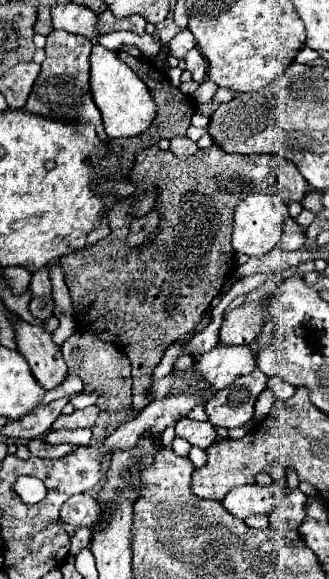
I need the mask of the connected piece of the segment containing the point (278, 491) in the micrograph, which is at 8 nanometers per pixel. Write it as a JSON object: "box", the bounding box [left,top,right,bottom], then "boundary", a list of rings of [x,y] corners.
{"box":[223,485,287,519],"boundary":[[[243,485],[235,487],[233,491],[227,493],[223,499],[223,507],[235,515],[237,519],[247,519],[253,515],[271,515],[273,507],[287,495],[285,487],[279,485]]]}

